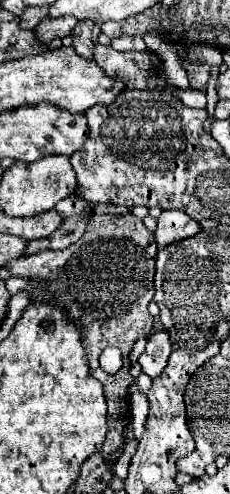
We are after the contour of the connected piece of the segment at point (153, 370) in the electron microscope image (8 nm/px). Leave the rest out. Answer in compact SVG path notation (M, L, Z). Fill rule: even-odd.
M160 330L148 336L148 344L146 344L146 352L138 358L142 372L150 378L156 378L162 374L164 366L168 364L168 356L172 352L172 344L170 344L170 336Z

